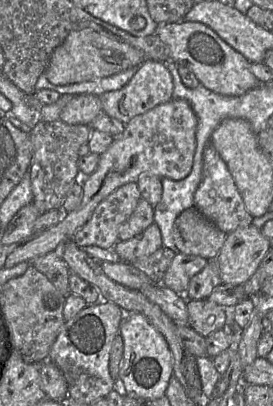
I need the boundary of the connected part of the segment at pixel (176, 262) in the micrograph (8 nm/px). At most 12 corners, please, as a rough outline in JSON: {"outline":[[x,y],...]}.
{"outline":[[178,253],[162,283],[185,295],[190,279],[208,262]]}

